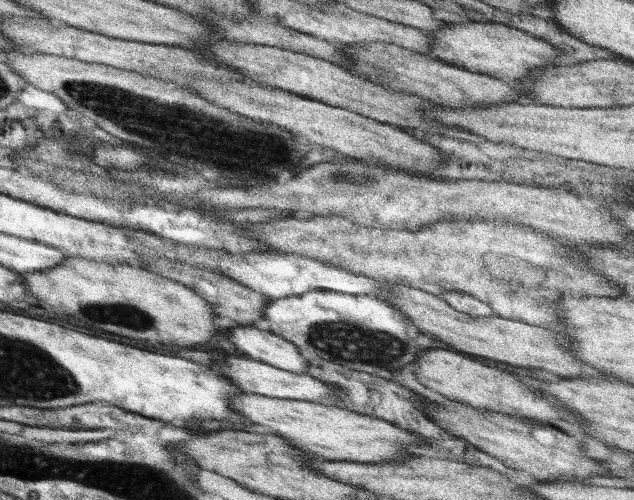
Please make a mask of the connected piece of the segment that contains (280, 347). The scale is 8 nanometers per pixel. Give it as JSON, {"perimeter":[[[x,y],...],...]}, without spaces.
{"perimeter":[[[239,324],[225,329],[226,339],[237,346],[245,356],[277,369],[305,374],[308,360],[299,353],[293,342],[270,332],[257,328],[253,324]]]}

